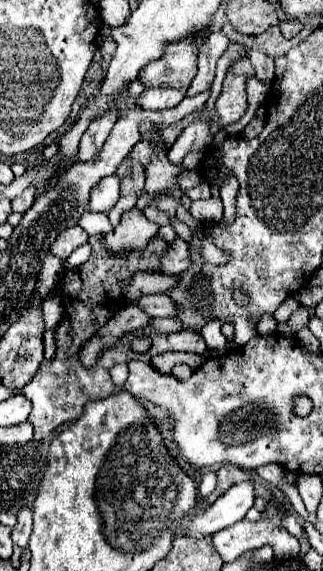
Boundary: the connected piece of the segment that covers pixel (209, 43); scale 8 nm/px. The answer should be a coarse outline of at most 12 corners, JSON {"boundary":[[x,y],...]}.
{"boundary":[[211,32],[199,46],[199,70],[187,96],[211,88],[215,64],[229,38]]}

